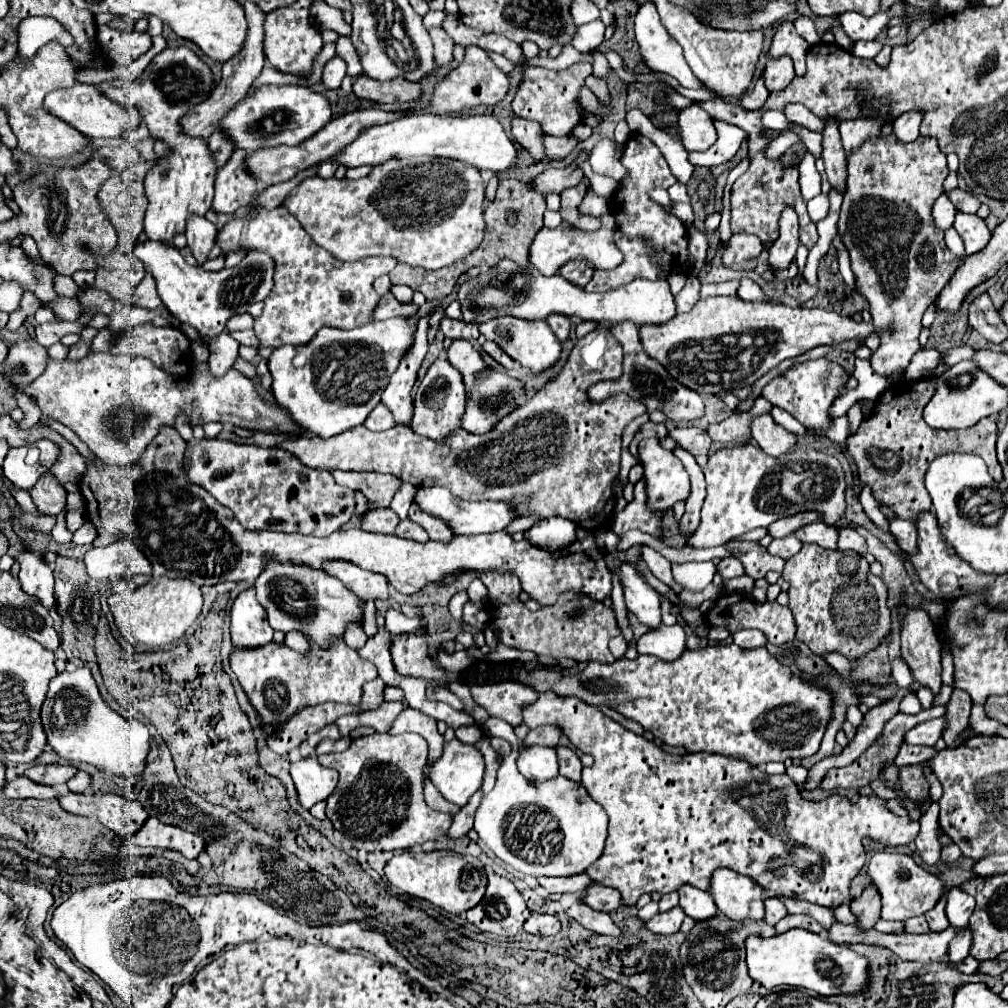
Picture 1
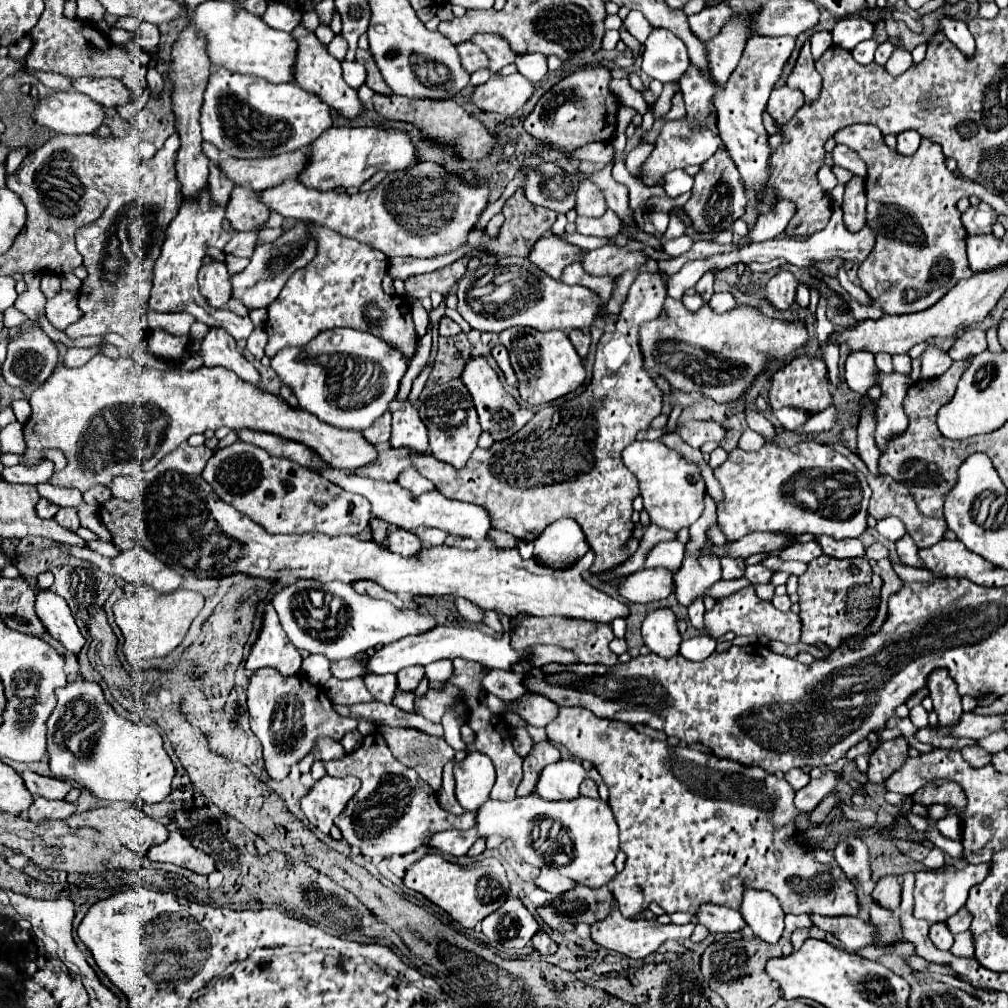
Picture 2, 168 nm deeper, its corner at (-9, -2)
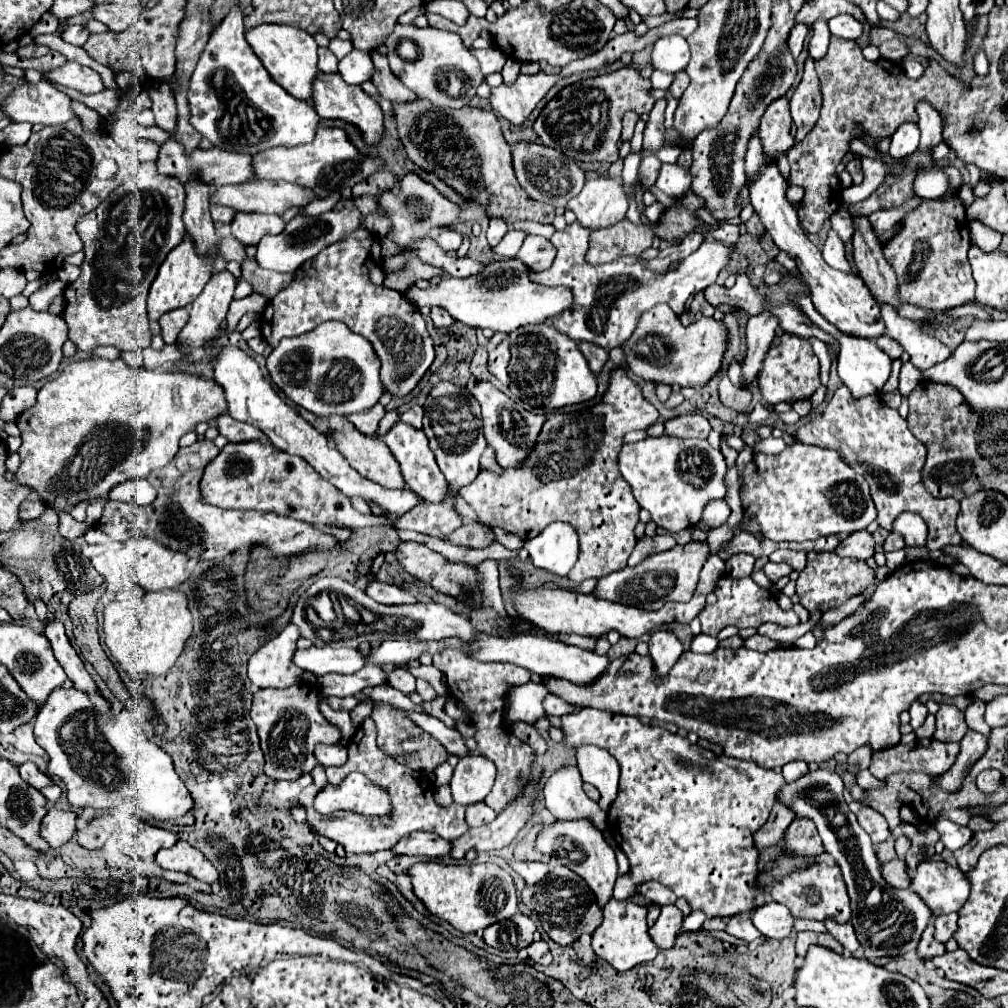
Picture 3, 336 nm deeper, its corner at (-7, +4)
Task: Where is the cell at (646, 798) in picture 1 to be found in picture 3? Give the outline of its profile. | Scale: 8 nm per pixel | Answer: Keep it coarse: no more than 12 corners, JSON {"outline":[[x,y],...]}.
{"outline":[[562,715],[620,765],[608,829],[692,911],[850,919],[836,865],[760,887],[782,773],[638,717]]}

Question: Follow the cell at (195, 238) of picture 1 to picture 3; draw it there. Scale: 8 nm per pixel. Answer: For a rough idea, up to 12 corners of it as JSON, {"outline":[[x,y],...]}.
{"outline":[[218,271],[196,297],[178,335],[186,361],[206,339],[218,335],[236,277]]}

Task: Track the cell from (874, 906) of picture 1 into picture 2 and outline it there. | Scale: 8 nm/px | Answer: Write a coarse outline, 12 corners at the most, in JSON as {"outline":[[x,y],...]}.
{"outline":[[896,875],[876,883],[872,897],[886,909],[898,909],[902,885]]}

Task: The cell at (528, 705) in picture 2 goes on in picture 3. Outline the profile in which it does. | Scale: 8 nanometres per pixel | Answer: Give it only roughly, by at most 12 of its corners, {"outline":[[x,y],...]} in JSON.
{"outline":[[556,695],[542,701],[546,717],[560,717],[576,711],[574,705]]}

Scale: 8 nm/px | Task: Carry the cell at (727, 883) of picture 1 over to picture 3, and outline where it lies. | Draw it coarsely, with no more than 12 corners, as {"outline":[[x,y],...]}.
{"outline":[[770,901],[752,911],[752,923],[768,939],[784,939],[794,917]]}

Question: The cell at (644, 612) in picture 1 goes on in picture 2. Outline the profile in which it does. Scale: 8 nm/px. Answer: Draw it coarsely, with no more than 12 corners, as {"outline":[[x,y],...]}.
{"outline":[[670,609],[648,613],[642,637],[664,659],[678,655],[682,637]]}

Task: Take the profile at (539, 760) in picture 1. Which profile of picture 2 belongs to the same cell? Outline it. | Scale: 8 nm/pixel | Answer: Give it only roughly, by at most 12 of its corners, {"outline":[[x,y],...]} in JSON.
{"outline":[[572,759],[548,765],[536,793],[546,801],[570,801],[588,777],[608,801],[608,787],[594,767]]}

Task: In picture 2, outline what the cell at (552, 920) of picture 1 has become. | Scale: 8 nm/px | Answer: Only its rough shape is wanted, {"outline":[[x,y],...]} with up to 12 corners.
{"outline":[[544,931],[532,937],[532,947],[540,955],[556,953],[554,943]]}

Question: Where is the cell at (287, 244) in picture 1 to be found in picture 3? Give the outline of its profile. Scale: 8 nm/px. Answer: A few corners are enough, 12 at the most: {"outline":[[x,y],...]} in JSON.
{"outline":[[364,225],[294,273],[264,311],[276,347],[324,321],[364,335],[408,395],[434,361],[414,303],[378,287]]}

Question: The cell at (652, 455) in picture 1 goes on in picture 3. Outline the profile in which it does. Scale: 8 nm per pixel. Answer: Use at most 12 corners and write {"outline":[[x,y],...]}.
{"outline":[[646,437],[618,455],[640,507],[670,533],[726,495],[706,439]]}

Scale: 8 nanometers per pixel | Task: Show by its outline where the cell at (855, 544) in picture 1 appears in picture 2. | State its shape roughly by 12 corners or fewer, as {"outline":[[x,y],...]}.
{"outline":[[874,543],[866,549],[866,559],[880,561],[888,557],[888,547]]}

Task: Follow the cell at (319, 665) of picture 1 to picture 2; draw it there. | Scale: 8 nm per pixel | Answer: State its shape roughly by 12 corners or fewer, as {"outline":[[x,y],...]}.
{"outline":[[260,669],[250,727],[266,771],[282,781],[318,739],[350,719],[304,675]]}

